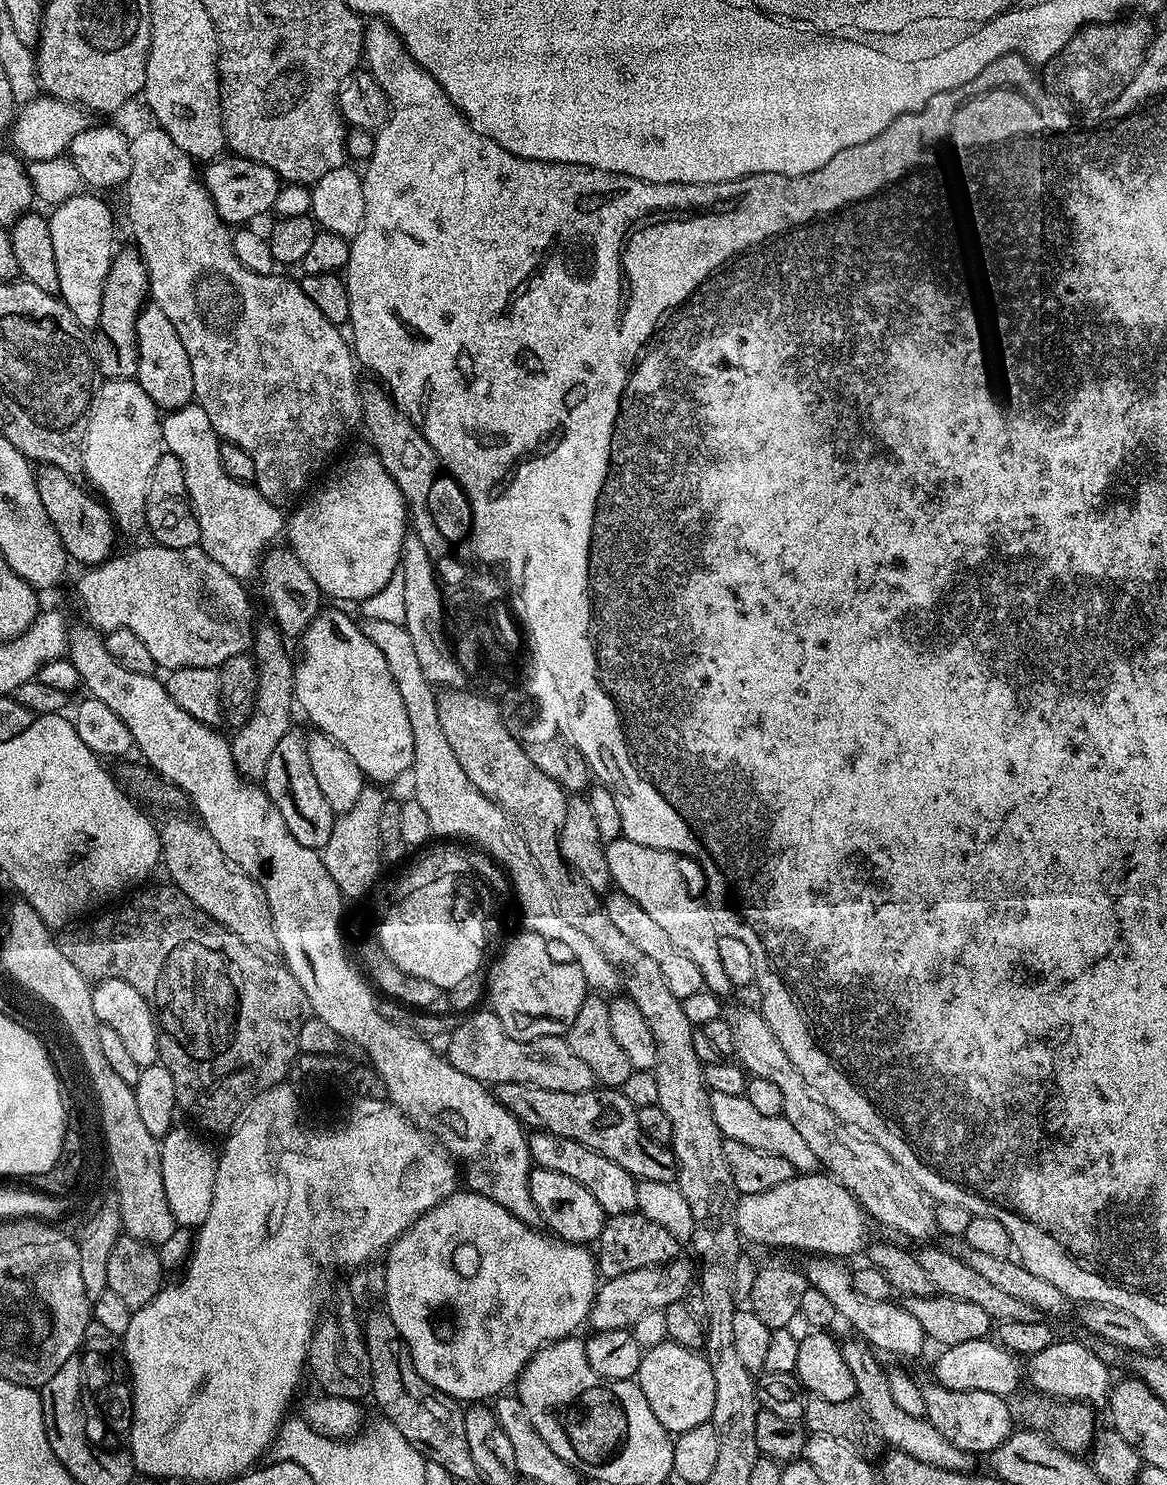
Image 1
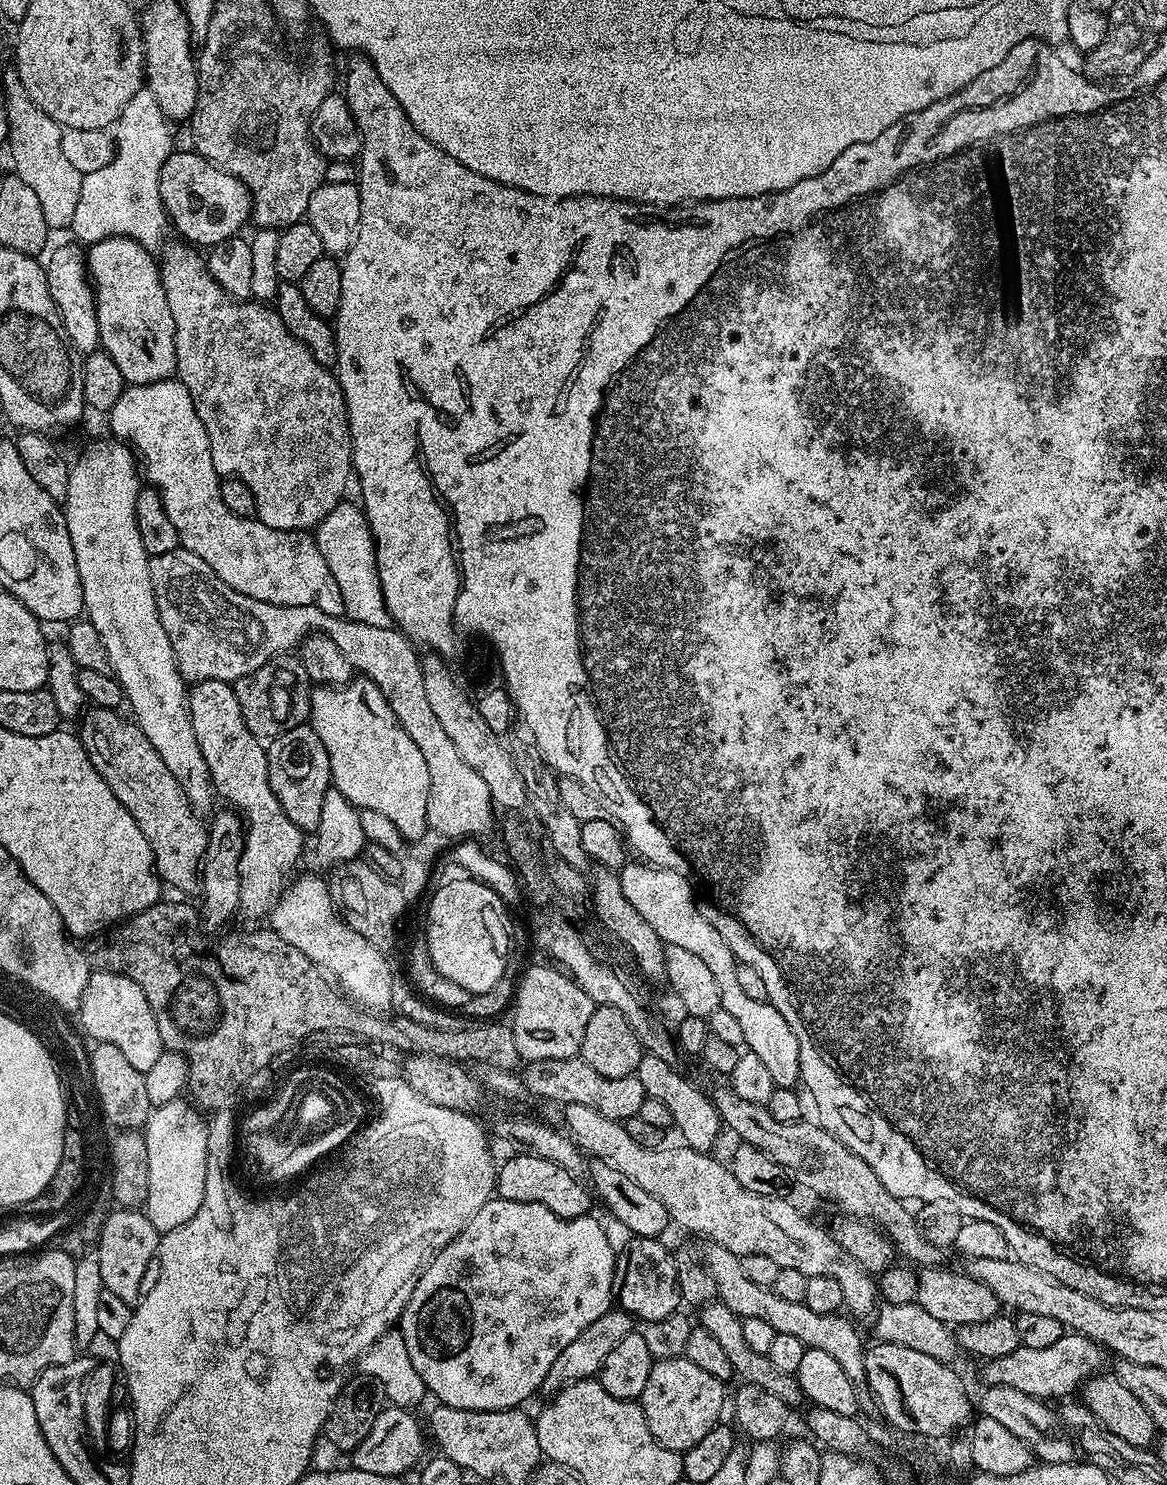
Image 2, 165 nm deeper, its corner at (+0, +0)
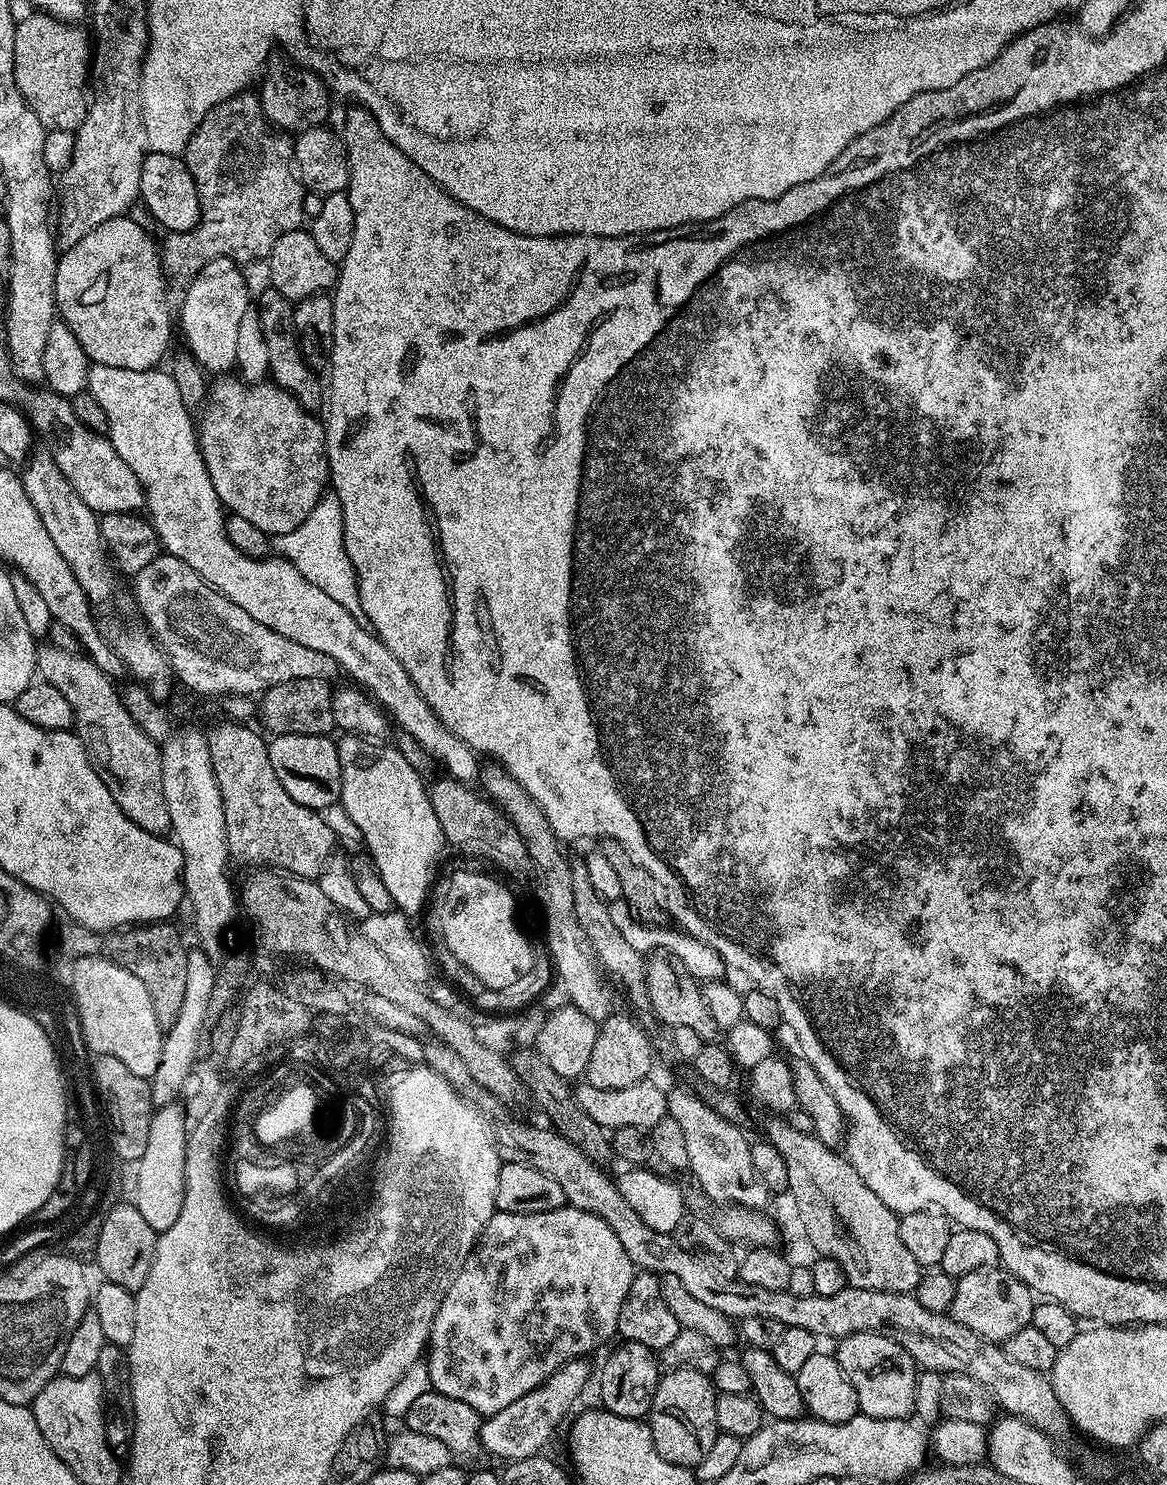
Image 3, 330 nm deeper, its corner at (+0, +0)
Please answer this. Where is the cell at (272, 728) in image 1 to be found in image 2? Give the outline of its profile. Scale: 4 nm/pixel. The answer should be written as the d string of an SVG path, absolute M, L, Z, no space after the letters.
M217 811L210 820L210 831L206 850L202 857L200 888L204 892L202 907L202 924L205 929L218 928L226 923L232 915L237 915L240 906L240 859L244 849L244 822L239 812Z

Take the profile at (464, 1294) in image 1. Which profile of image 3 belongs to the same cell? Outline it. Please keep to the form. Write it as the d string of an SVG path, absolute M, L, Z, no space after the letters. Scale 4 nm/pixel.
M565 1206L542 1214L506 1214L496 1211L490 1218L490 1222L486 1222L484 1233L476 1241L475 1248L468 1255L468 1261L461 1266L450 1290L446 1290L446 1298L442 1298L438 1306L438 1314L434 1314L426 1349L426 1363L431 1387L450 1398L458 1398L458 1402L466 1402L466 1406L470 1406L484 1418L493 1416L498 1410L506 1410L510 1402L518 1402L522 1394L530 1394L530 1390L546 1382L546 1378L550 1378L550 1374L554 1374L563 1364L577 1358L587 1357L589 1355L587 1352L602 1347L611 1336L617 1335L618 1314L622 1310L622 1302L632 1285L633 1275L634 1266L626 1250L622 1250L622 1242L618 1242L618 1234L614 1234L614 1230L610 1230L610 1226L602 1222L602 1218L586 1210Z

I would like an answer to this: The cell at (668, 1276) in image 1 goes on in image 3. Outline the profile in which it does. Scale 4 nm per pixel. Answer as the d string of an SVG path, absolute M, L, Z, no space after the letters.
M577 1358L566 1362L554 1374L550 1374L550 1378L546 1378L546 1382L542 1382L534 1390L530 1390L530 1394L522 1394L522 1398L518 1398L518 1402L510 1402L510 1406L506 1406L506 1410L498 1410L493 1416L487 1417L480 1426L480 1447L485 1453L488 1452L492 1456L497 1456L503 1462L511 1462L513 1460L525 1460L531 1456L541 1455L545 1451L544 1447L548 1444L548 1439L556 1432L556 1427L564 1419L569 1419L568 1411L576 1404L576 1399L584 1392L584 1387L588 1384L588 1379L593 1379L594 1368L588 1365L589 1361L584 1358Z

